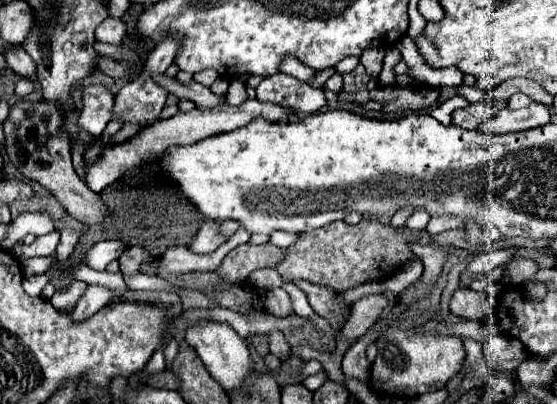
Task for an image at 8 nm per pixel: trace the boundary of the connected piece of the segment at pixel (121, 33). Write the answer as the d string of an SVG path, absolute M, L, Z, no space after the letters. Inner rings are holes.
M109 16L109 18L105 18L105 20L99 24L99 28L95 30L95 38L97 38L99 42L107 42L107 44L119 46L119 44L123 44L125 38L127 38L127 26L125 26L123 20Z

